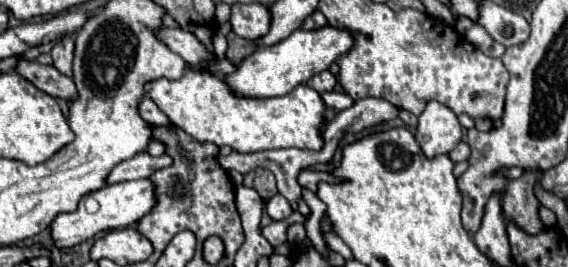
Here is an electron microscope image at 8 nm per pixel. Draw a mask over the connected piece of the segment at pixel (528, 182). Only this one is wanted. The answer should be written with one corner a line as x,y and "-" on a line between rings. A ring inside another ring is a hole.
525,172
519,180
511,180
501,200
503,216
527,234
539,234
543,230
543,222
537,214
539,202
533,194
533,184
537,178
539,172

